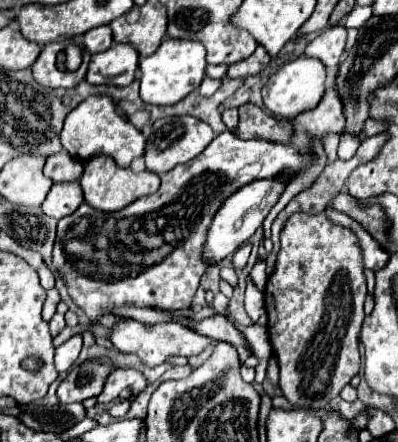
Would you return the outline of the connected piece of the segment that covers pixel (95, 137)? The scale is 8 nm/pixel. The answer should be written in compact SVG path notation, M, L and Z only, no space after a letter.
M90 95L76 109L72 109L64 121L62 129L62 145L64 149L82 161L94 155L110 155L120 167L130 167L132 159L144 155L146 137L138 131L126 117L116 111L116 103L108 95Z

